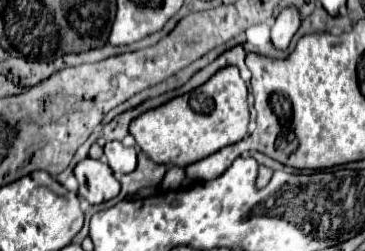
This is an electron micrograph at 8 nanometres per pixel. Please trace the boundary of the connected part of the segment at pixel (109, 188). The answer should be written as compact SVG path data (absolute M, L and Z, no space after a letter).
M86 158L74 168L74 174L80 182L80 198L90 204L112 200L120 192L120 182L112 174L110 166L102 160Z

